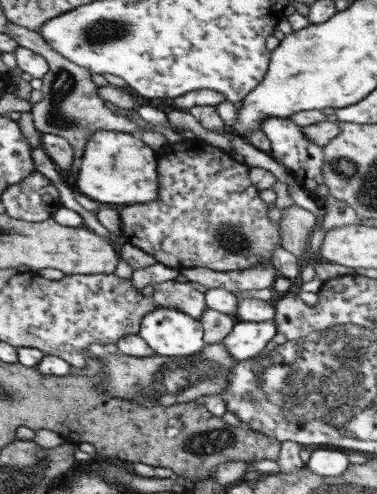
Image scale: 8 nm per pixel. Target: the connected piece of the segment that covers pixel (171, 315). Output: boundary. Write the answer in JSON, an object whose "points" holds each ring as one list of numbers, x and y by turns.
{"points":[[156,307,140,319,138,336,160,356,185,357,205,344,200,321,173,308]]}

